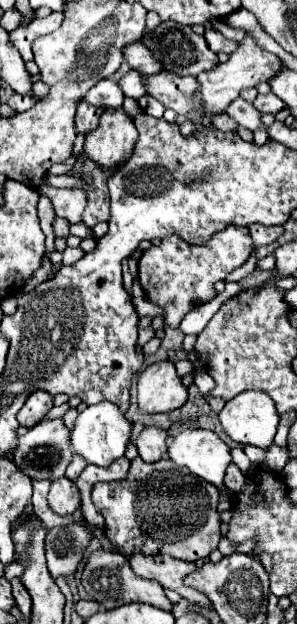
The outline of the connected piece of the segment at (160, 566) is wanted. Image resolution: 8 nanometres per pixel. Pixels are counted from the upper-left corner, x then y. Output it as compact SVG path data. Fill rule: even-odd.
M134 554L130 556L130 566L132 570L142 576L142 578L150 578L160 582L164 588L178 592L182 598L202 606L202 608L212 608L212 602L208 600L208 596L204 596L202 592L190 588L184 584L184 578L196 570L194 562L184 562L184 560L176 560L172 556L142 556L142 554Z

